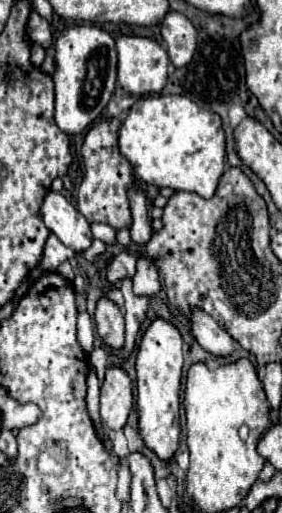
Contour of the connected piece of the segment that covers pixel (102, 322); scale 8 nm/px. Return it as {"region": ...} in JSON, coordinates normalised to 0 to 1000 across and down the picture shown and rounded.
{"region":[[[355,579],[333,622],[362,665],[397,680],[426,680],[440,673],[440,618],[426,598],[383,579]]]}

